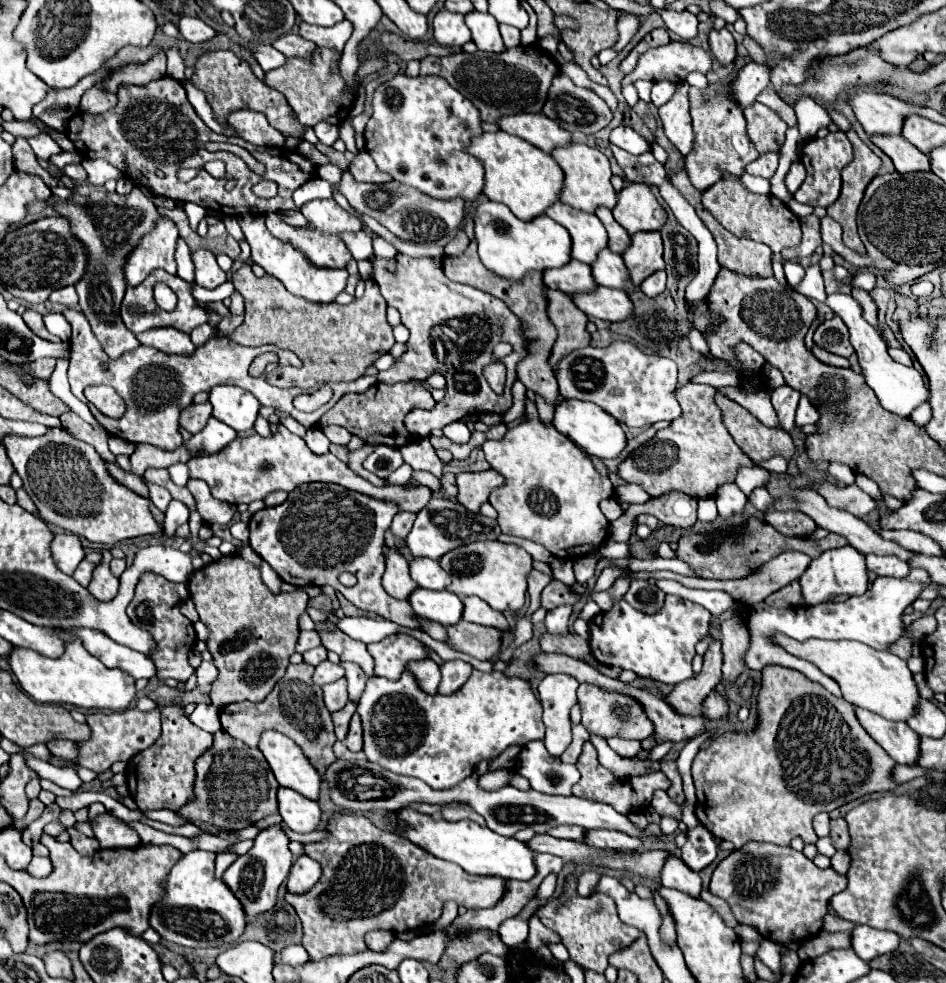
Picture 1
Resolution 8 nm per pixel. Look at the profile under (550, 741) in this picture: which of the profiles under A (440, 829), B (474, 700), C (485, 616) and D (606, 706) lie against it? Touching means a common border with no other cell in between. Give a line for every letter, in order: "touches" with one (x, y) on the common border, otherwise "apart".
A: apart
B: touches (542, 714)
C: apart
D: touches (576, 693)

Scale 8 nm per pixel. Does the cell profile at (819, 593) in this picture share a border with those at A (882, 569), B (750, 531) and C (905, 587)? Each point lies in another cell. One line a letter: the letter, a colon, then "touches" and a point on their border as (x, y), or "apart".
A: touches (865, 563)
B: touches (829, 549)
C: touches (818, 604)

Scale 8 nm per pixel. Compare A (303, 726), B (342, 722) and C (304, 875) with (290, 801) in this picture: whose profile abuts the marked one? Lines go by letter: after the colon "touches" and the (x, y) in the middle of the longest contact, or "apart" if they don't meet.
A: apart
B: apart
C: apart

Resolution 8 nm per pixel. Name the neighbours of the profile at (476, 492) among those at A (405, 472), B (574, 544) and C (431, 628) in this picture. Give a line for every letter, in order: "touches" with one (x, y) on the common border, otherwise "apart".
A: apart
B: touches (496, 487)
C: apart

